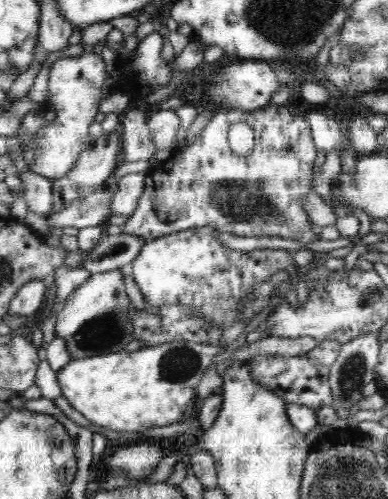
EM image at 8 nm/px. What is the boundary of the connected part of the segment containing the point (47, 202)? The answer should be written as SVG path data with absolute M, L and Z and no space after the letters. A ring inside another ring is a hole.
M31 171L18 173L24 185L23 198L27 209L48 217L53 205L52 181Z

